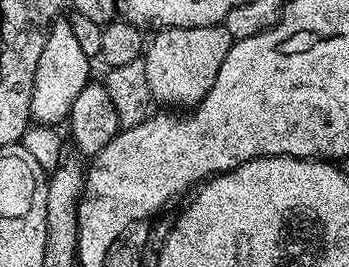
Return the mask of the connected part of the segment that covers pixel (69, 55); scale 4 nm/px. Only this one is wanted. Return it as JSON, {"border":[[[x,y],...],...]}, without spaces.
{"border":[[[66,19],[53,21],[46,47],[42,47],[42,56],[38,59],[38,71],[34,71],[31,120],[42,125],[59,126],[59,121],[61,124],[72,110],[74,99],[78,99],[78,91],[90,83],[88,65],[90,59],[83,53],[70,23]]]}

